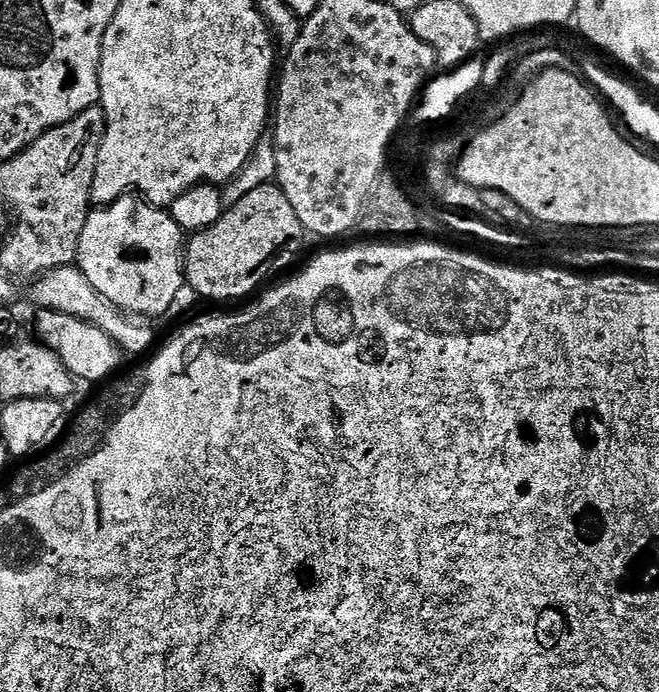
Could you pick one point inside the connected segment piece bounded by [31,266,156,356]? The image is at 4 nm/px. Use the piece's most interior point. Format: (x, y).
(66, 290)

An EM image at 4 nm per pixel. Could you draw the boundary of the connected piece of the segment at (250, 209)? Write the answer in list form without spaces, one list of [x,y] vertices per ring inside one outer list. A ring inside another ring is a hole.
[[[273,182],[258,186],[258,190],[234,202],[234,206],[225,208],[214,226],[195,233],[187,241],[184,261],[187,287],[192,287],[204,300],[243,301],[253,295],[251,292],[271,272],[280,272],[299,258],[304,239],[302,222],[280,185]]]

